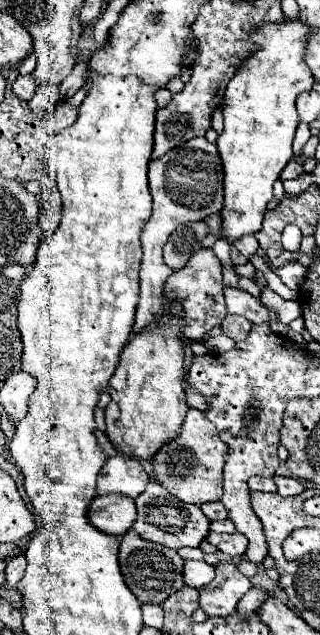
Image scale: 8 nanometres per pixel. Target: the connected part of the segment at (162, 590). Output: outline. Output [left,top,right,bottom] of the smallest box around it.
[119,529,185,603]

